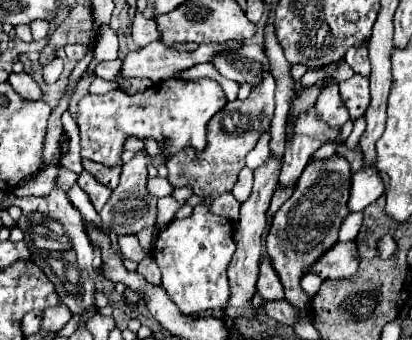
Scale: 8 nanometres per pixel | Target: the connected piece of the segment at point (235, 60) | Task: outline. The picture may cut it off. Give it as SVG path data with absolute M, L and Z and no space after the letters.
M243 44L239 50L227 50L217 54L213 66L223 78L229 78L237 84L249 84L251 88L263 82L263 74L271 72L271 62L263 46Z

